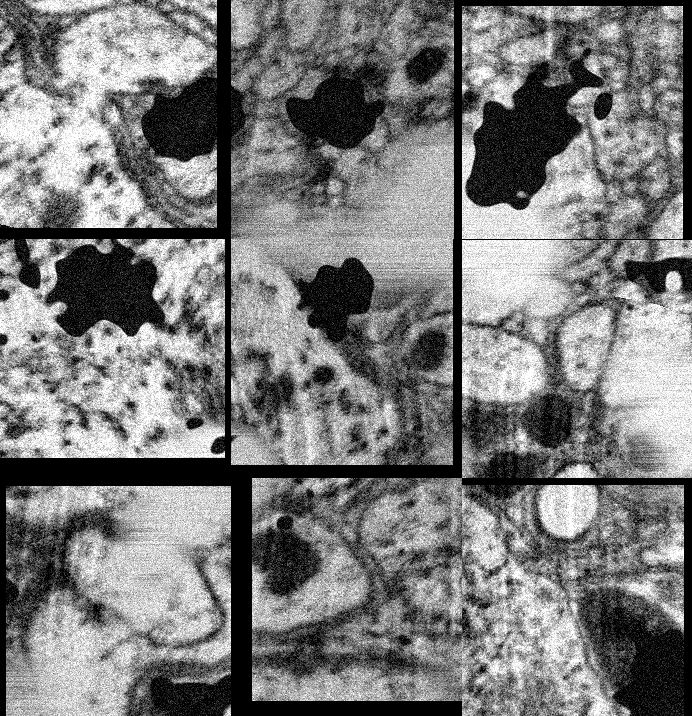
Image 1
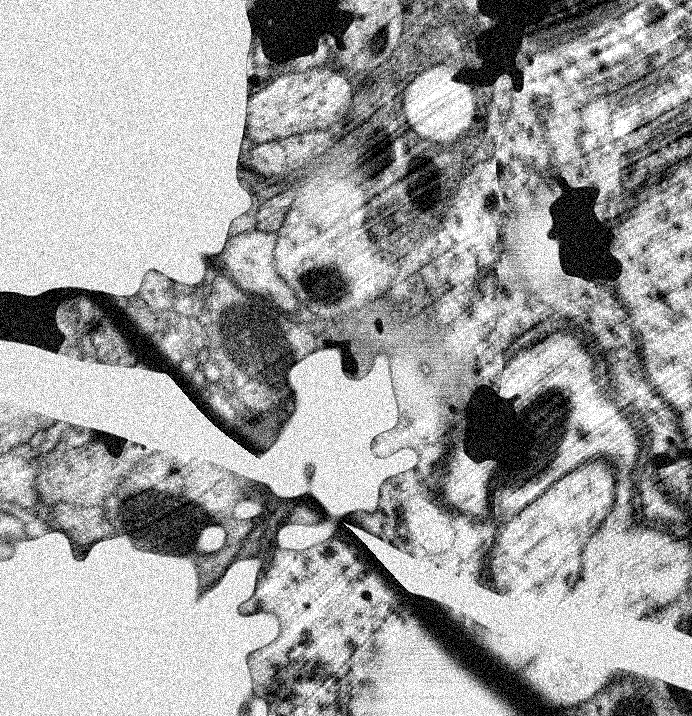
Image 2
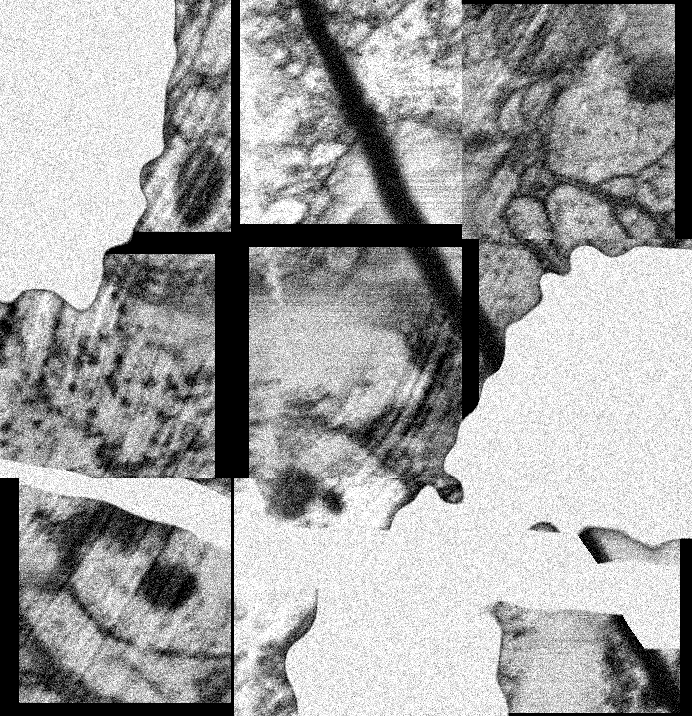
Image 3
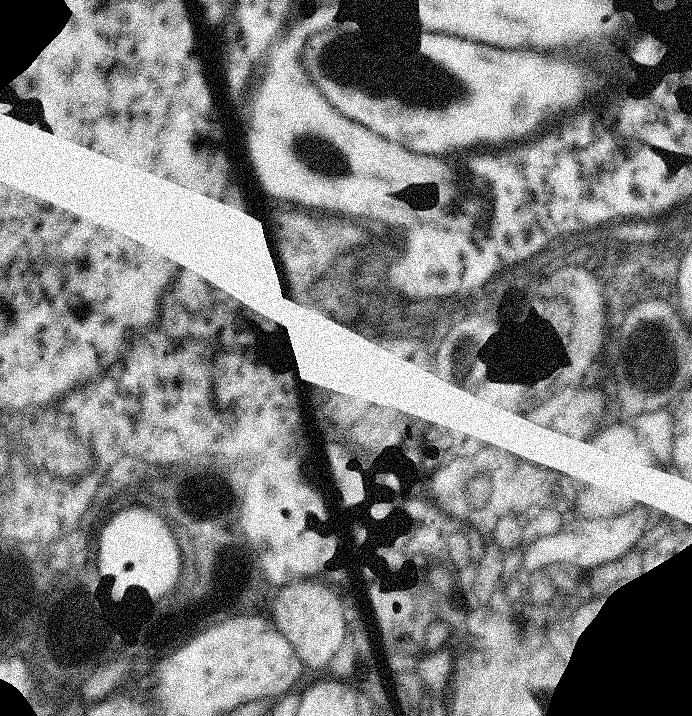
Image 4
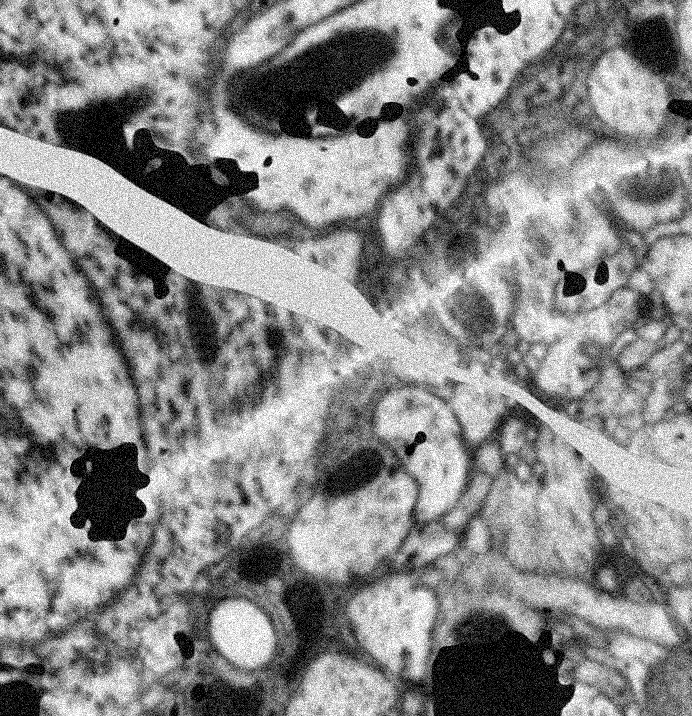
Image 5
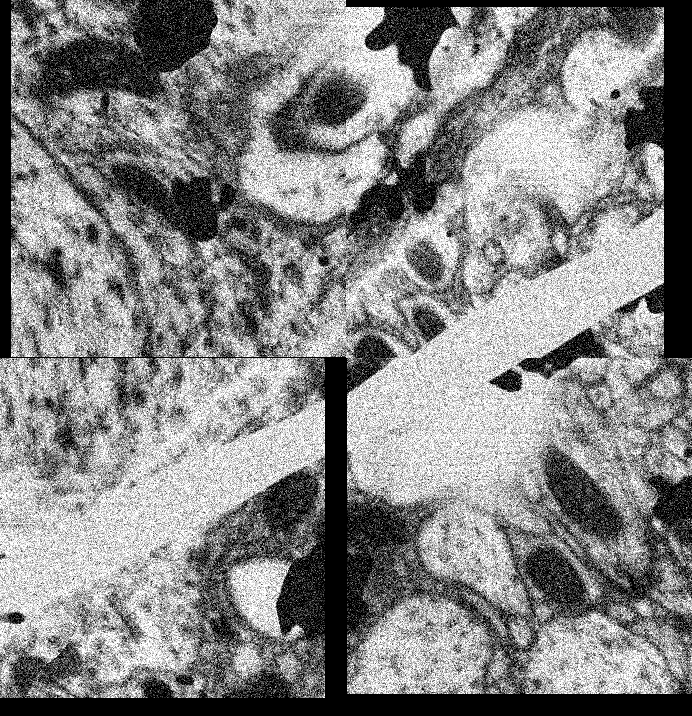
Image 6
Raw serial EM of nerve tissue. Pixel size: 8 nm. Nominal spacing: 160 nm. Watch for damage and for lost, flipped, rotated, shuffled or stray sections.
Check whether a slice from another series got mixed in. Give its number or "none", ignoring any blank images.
none

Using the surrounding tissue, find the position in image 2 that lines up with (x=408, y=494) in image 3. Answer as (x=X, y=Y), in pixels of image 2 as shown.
(x=513, y=359)

